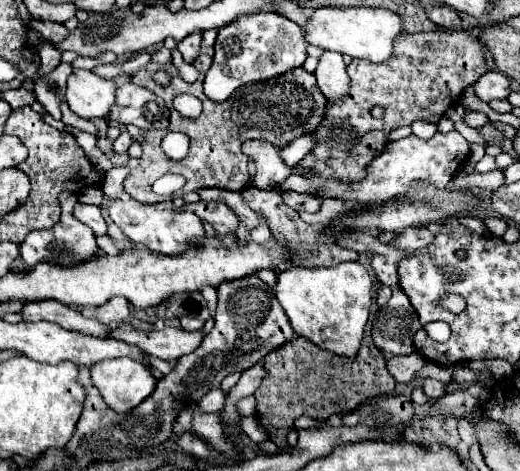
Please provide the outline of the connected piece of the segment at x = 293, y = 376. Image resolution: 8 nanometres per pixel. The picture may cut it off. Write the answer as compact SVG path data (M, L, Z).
M296 337L282 347L270 351L266 355L266 361L270 361L268 377L254 393L258 401L256 419L264 427L268 439L274 441L280 449L288 447L286 435L294 427L294 421L306 415L308 407L324 411L324 419L332 415L346 415L366 399L382 393L392 393L396 387L396 381L386 369L386 357L376 347L372 353L370 347L362 345L358 351L358 359L350 361L334 353L322 351L304 337Z

